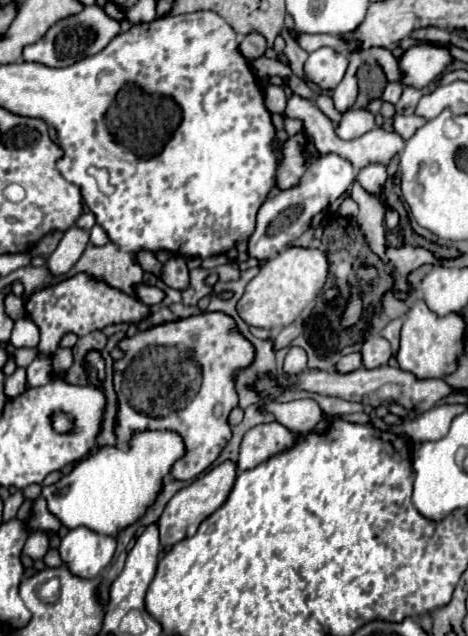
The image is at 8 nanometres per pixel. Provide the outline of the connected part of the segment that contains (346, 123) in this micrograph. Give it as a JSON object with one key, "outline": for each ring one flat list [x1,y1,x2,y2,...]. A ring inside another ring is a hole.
{"outline":[[347,110,341,120,337,122,335,126,335,134,341,138,341,140,353,140,353,138,359,138,363,136,365,132,369,132,375,122,373,122,373,114,367,112,367,110]]}

